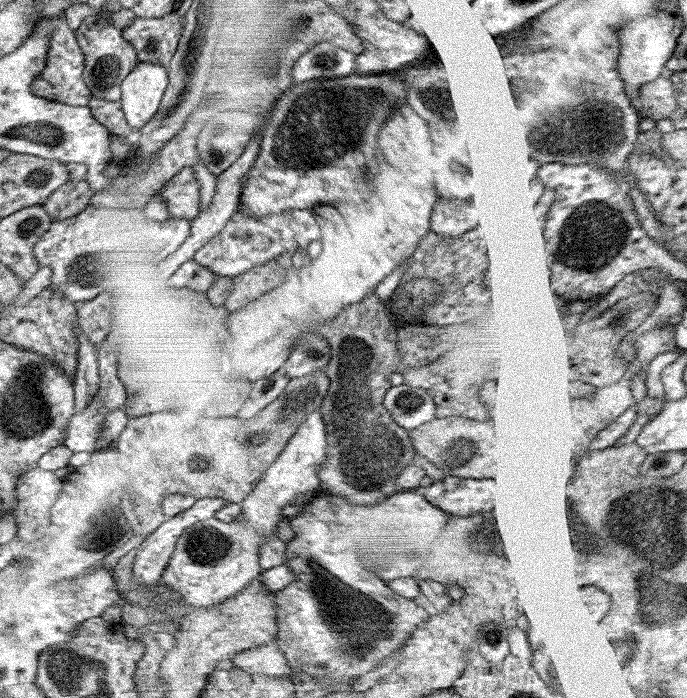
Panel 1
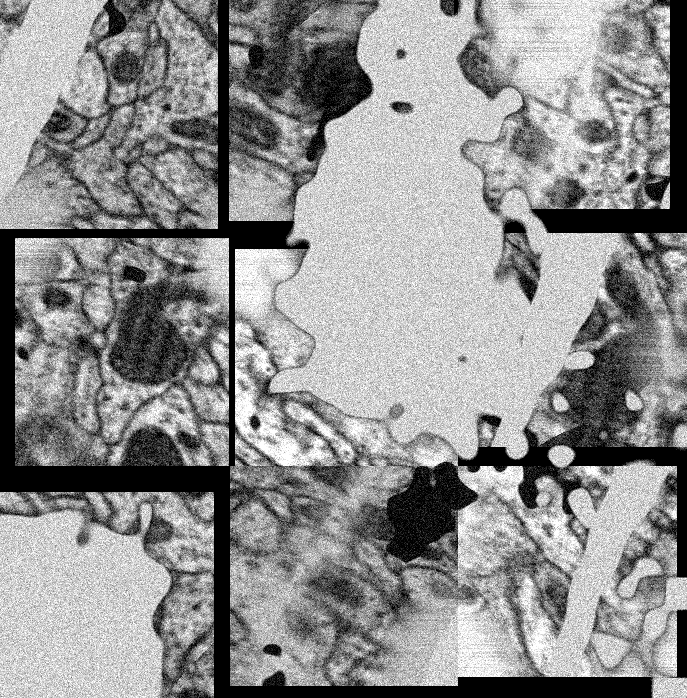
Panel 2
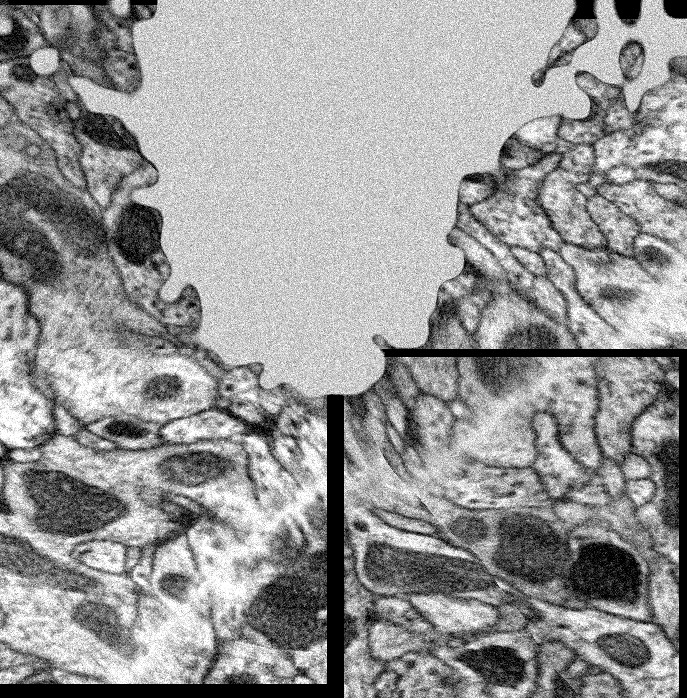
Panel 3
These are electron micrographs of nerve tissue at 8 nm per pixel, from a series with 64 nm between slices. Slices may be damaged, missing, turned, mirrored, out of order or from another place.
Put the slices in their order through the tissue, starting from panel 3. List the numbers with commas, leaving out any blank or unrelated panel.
3, 2, 1

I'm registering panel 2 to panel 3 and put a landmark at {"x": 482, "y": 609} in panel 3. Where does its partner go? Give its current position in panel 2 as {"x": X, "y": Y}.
{"x": 286, "y": 181}

